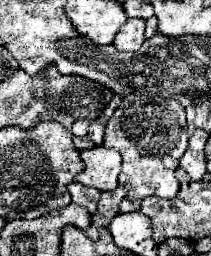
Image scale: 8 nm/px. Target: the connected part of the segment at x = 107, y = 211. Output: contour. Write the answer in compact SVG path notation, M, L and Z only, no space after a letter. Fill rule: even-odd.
M118 188L114 192L102 192L100 202L98 202L98 210L92 216L90 228L86 230L86 234L90 238L94 238L100 228L108 228L108 224L112 222L112 218L118 214L118 204L120 204L122 198L124 198L124 190L122 188Z

